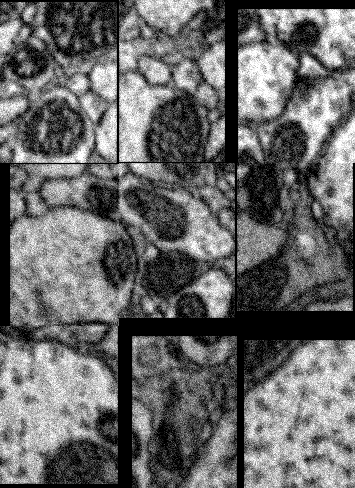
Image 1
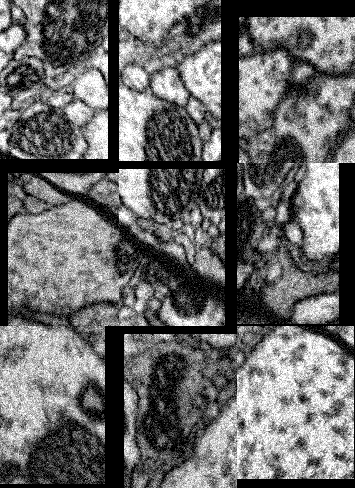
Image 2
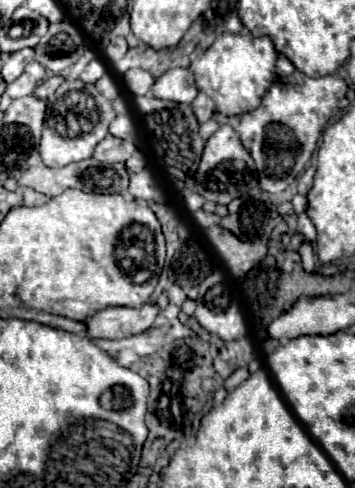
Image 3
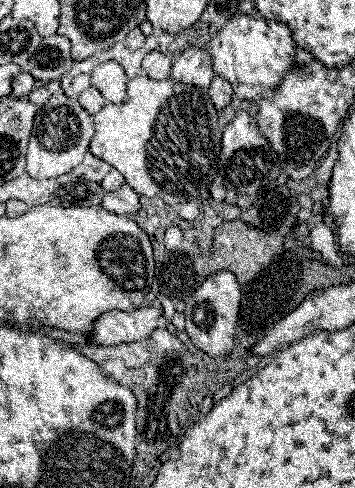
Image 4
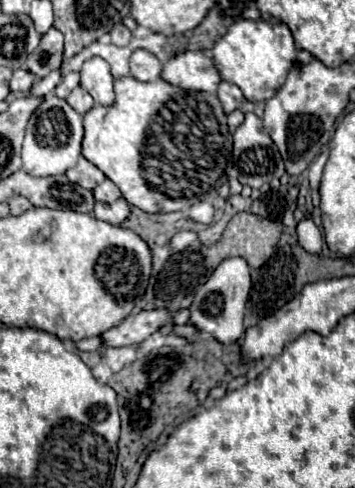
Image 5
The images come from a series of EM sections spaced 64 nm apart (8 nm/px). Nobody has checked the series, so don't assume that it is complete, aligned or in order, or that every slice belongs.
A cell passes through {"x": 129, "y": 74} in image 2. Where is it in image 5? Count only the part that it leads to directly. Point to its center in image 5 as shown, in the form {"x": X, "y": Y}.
{"x": 145, "y": 66}

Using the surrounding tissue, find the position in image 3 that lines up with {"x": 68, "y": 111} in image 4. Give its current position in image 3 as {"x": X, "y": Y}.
{"x": 85, "y": 97}

